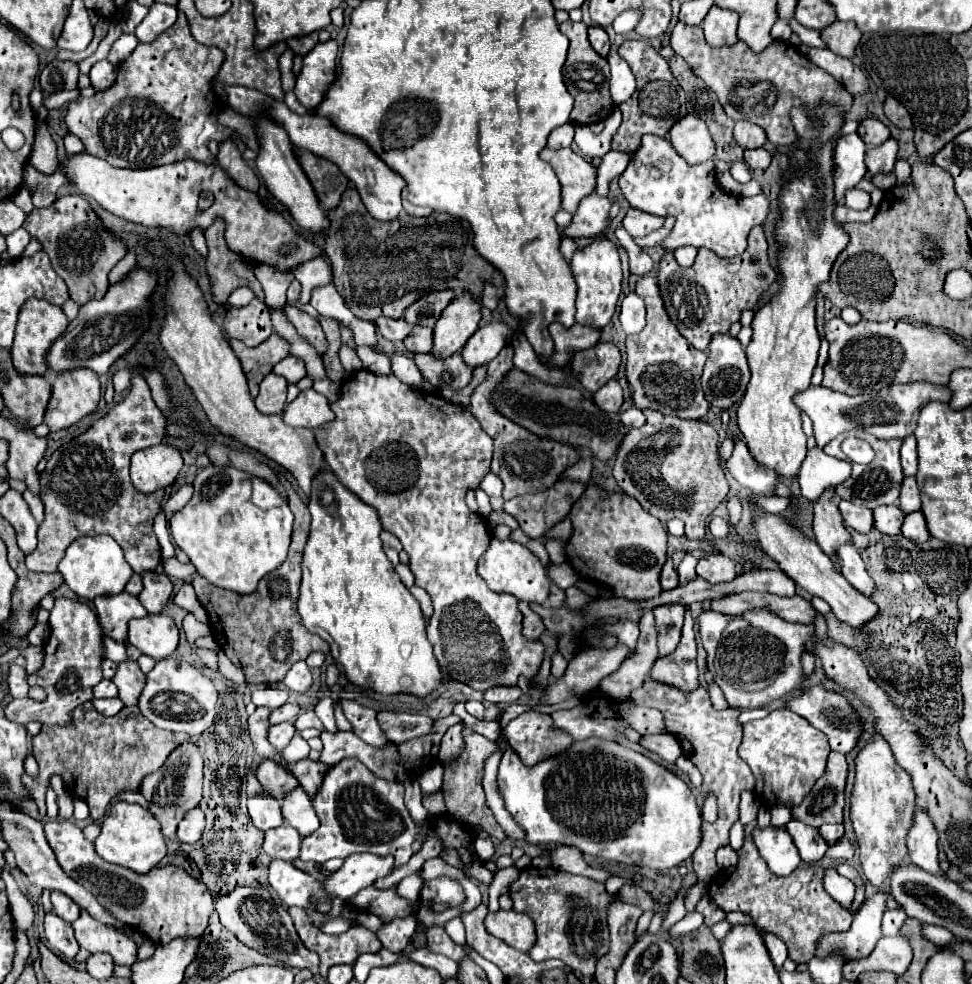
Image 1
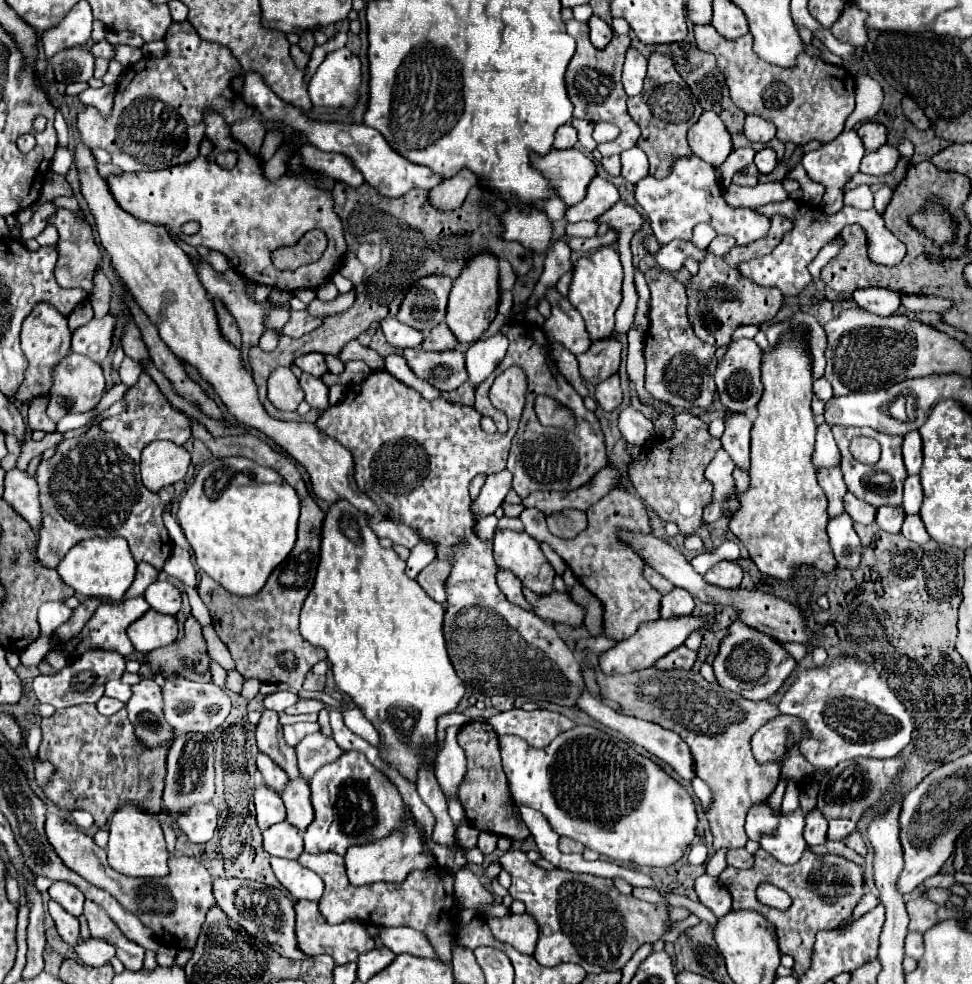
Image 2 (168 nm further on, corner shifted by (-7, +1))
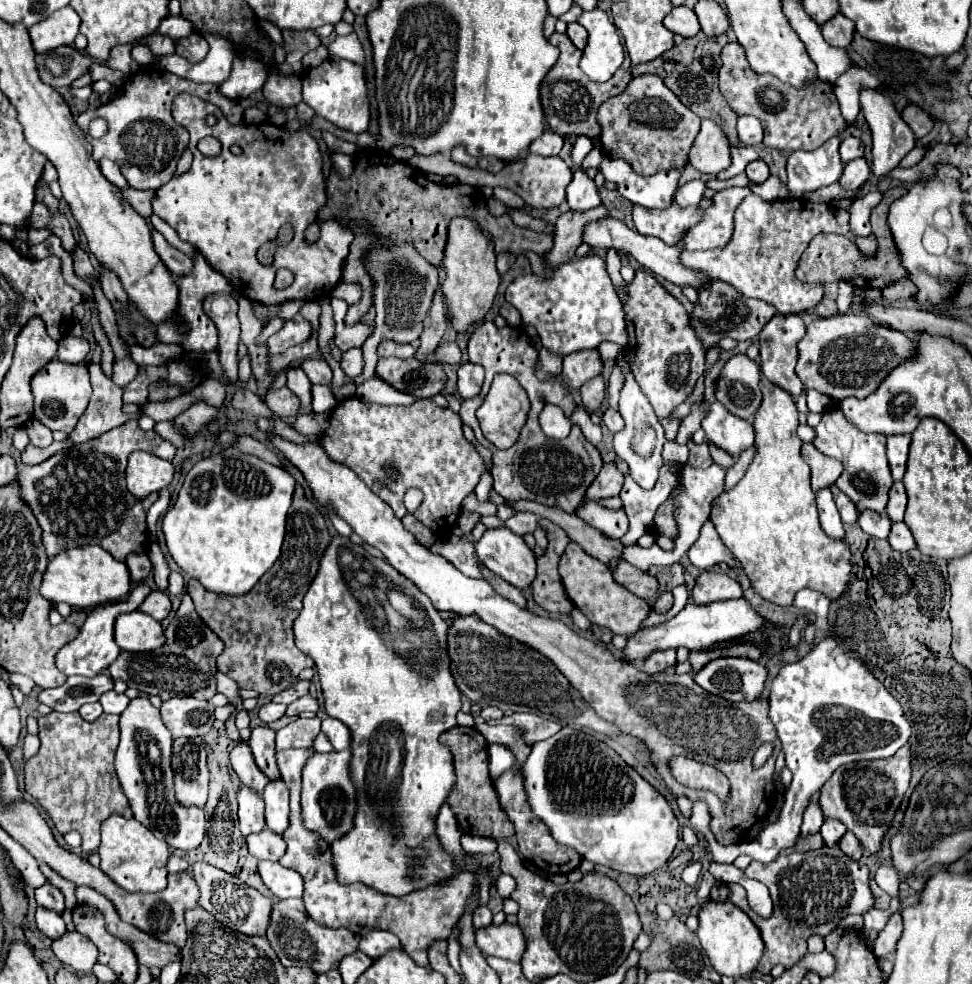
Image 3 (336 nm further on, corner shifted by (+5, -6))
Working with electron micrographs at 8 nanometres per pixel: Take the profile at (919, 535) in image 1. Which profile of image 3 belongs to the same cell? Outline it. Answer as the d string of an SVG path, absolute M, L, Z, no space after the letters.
M896 522L896 524L892 524L888 542L890 542L890 546L892 546L896 552L908 552L908 550L916 548L916 544L914 544L914 536L912 536L912 532L906 528L904 522Z

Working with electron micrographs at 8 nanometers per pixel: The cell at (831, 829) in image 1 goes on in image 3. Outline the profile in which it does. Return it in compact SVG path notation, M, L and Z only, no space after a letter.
M828 818L820 828L820 836L828 846L836 846L840 836L844 836L844 832L846 832L846 826L840 820L832 820L832 818Z

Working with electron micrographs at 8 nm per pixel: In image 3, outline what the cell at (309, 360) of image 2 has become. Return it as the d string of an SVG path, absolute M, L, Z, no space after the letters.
M304 360L302 370L308 374L312 384L330 384L332 382L332 368L326 360Z

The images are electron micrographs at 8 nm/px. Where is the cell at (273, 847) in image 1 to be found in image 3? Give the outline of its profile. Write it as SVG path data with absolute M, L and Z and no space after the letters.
M268 828L258 834L246 836L246 846L256 860L280 860L286 852L282 836L276 832L268 832Z

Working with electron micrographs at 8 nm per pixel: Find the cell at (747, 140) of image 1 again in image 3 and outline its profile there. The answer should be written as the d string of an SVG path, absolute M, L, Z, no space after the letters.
M740 116L738 118L738 136L742 144L746 146L756 146L762 142L762 126L760 120L754 116Z

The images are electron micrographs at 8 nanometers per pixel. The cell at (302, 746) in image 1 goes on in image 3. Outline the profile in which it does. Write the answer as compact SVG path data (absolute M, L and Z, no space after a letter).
M290 748L276 752L278 768L280 774L290 788L290 826L284 830L282 838L286 842L286 854L280 858L282 866L288 866L296 870L304 878L304 904L308 914L322 926L328 928L350 928L354 934L366 934L370 930L388 930L400 938L400 948L416 960L416 964L428 966L428 944L432 940L448 940L452 934L454 924L458 922L460 914L464 912L468 898L478 890L478 906L486 906L490 900L490 888L494 884L494 878L490 872L486 874L470 874L464 872L440 888L426 888L426 890L416 890L406 896L388 896L380 894L378 890L372 890L366 884L340 884L336 880L336 868L332 860L332 850L326 840L322 840L320 834L308 830L302 822L302 808L300 808L300 772L308 756L312 756L314 750L306 748Z

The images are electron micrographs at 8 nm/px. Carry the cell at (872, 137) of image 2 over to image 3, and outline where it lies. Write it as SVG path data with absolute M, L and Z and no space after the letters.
M850 136L850 138L842 140L842 144L840 144L840 158L842 158L844 162L862 158L862 154L864 154L864 148L862 148L860 138L852 138L852 136Z

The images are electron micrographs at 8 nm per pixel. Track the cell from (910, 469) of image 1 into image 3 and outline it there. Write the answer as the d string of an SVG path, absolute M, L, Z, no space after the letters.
M894 434L894 436L886 436L888 444L888 460L890 460L890 468L892 468L892 478L894 480L902 480L904 472L906 472L906 460L908 460L908 448L910 448L910 434Z

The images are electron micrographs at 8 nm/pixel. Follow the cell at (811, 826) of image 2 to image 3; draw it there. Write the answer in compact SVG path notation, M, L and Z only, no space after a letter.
M810 802L810 806L804 812L804 822L802 822L802 834L816 834L820 826L824 824L824 814L818 802Z

